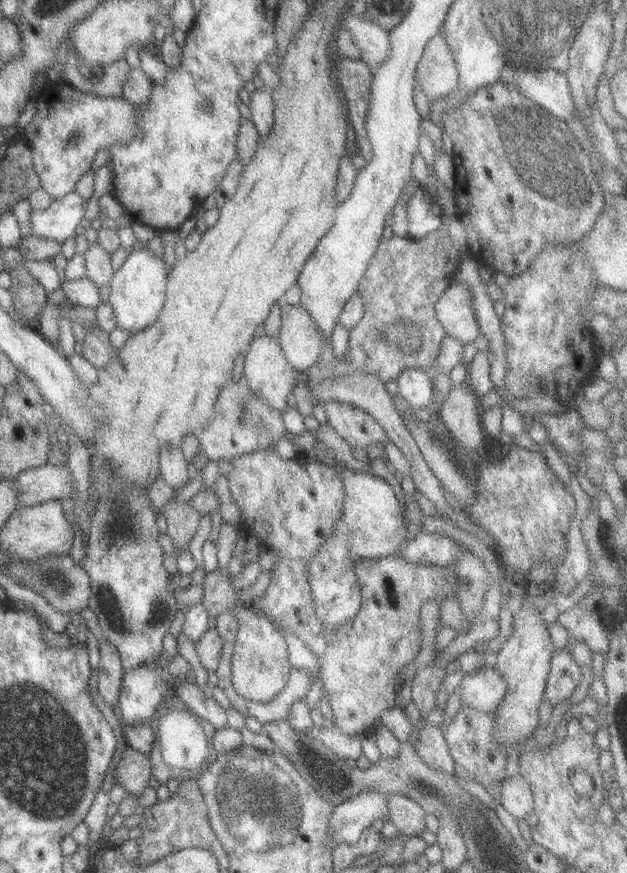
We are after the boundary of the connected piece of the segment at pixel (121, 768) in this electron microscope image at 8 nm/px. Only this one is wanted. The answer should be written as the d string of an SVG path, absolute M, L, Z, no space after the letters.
M127 748L119 764L115 764L115 785L119 784L128 795L138 797L148 786L151 768L147 755Z

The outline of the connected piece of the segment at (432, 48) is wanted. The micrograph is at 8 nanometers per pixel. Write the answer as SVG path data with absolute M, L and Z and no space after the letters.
M440 31L427 41L421 58L417 61L414 86L421 90L427 100L445 98L457 84L455 65L447 43Z

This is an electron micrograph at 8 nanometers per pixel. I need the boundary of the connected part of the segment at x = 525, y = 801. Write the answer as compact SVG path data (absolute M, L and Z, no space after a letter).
M518 774L500 783L500 803L507 814L516 821L527 819L527 815L532 812L532 797L525 779Z

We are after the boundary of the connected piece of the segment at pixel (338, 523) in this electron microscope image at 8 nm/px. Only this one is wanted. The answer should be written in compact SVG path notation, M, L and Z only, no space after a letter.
M325 448L325 451L329 455L323 455L320 462L338 474L338 479L342 484L343 498L340 515L334 520L331 534L309 558L307 582L317 621L321 623L321 627L325 631L335 631L337 627L349 623L360 607L360 590L355 585L353 577L354 563L360 559L376 559L395 555L409 537L406 534L406 522L401 516L402 508L399 507L391 486L385 480L374 477L372 474L355 472L346 468L342 462L335 461L329 449Z

